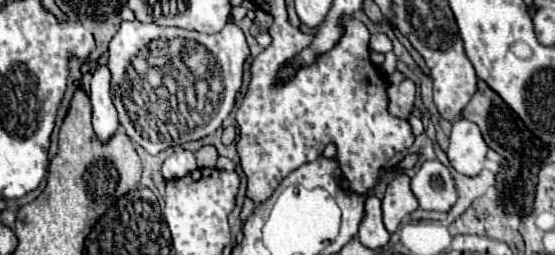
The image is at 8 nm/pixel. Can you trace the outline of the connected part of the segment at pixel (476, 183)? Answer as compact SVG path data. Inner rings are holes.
M439 146L435 148L435 154L437 154L437 158L449 168L449 172L451 172L451 176L455 178L455 184L457 184L457 194L459 194L459 198L457 198L457 204L447 212L445 224L449 224L449 222L453 222L457 216L461 216L461 214L471 206L471 202L473 202L475 198L483 196L483 194L487 192L487 188L495 184L495 174L489 172L489 170L483 170L483 172L481 172L479 176L475 176L475 178L457 174L457 170L453 170L453 166L449 164L447 154L445 154Z

